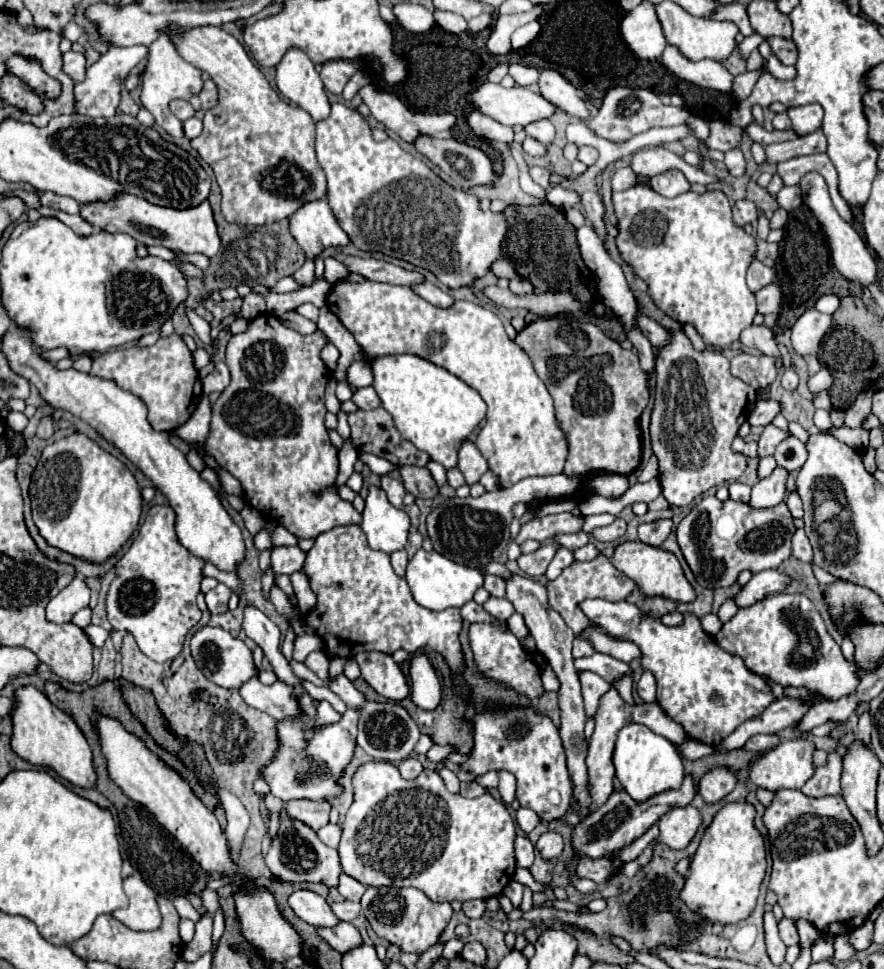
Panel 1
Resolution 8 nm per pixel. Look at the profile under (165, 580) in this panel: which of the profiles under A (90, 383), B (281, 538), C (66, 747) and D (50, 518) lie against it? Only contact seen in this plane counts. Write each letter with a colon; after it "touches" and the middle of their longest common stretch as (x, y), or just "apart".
A: touches (179, 540)
B: apart
C: apart
D: touches (141, 520)

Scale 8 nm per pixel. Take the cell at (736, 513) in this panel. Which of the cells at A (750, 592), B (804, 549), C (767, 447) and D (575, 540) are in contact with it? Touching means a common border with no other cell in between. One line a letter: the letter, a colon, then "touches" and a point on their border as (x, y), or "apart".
A: touches (765, 569)
B: touches (790, 541)
C: apart
D: apart

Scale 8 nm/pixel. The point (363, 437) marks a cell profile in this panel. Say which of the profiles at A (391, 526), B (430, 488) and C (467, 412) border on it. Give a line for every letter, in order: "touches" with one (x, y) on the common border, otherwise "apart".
A: apart
B: touches (411, 464)
C: touches (402, 435)

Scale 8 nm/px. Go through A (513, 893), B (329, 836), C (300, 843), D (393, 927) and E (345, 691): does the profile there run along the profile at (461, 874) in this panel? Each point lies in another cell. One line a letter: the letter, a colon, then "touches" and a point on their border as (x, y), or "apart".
A: touches (506, 886)
B: touches (340, 835)
C: touches (339, 861)
D: touches (413, 887)
E: touches (385, 761)

